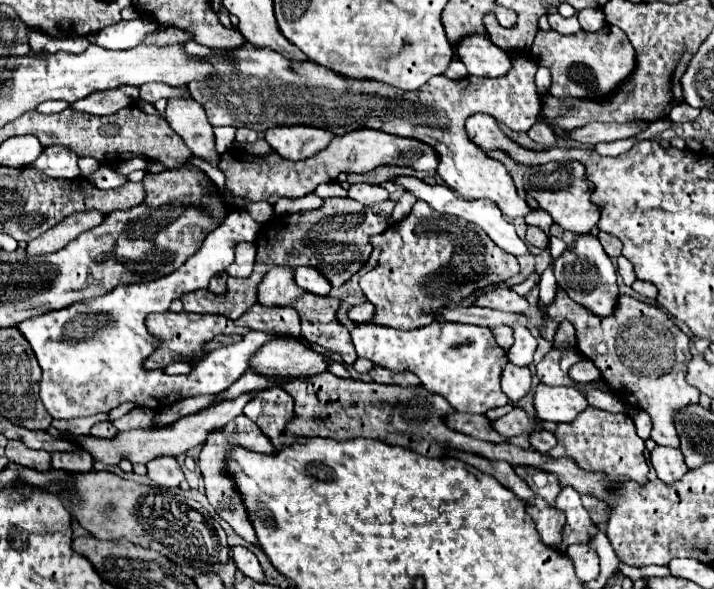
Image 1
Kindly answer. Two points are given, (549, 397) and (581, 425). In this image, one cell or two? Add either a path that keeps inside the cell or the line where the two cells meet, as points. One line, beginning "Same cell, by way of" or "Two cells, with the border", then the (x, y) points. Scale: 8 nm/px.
Two cells, with the border (557, 423), (571, 422), (572, 420), (574, 420), (574, 418), (576, 418), (576, 416), (580, 415), (580, 412), (586, 410), (586, 408), (589, 405)

